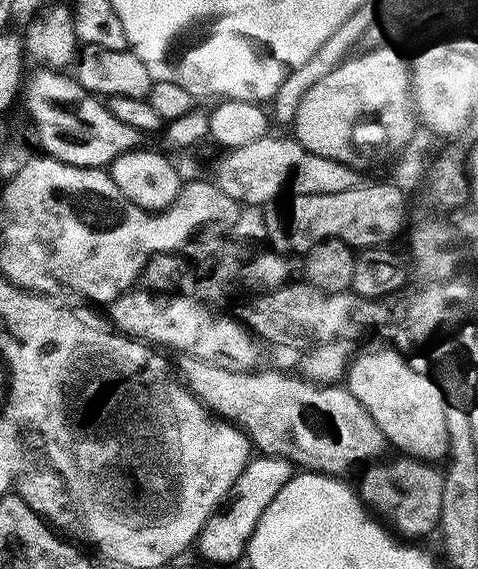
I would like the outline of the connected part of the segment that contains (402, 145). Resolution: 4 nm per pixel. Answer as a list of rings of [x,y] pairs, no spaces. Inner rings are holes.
[[[391,46],[367,50],[363,54],[355,54],[344,60],[339,68],[305,94],[295,112],[293,125],[294,139],[309,154],[346,164],[354,170],[371,168],[404,151],[417,129],[417,117],[412,111],[411,102],[411,69],[405,56],[403,60],[402,54]]]

